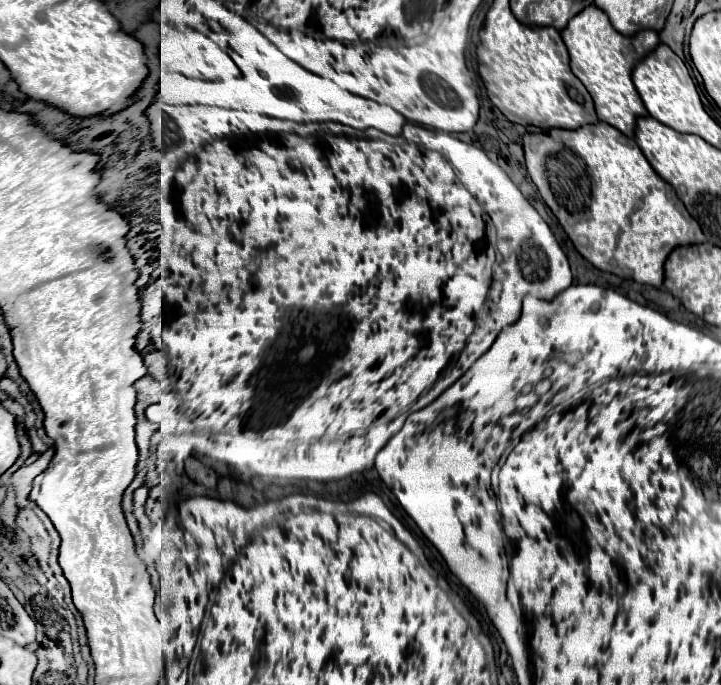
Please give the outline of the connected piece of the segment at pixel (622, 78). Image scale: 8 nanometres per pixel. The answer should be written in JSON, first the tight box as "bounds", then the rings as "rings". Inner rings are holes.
{"bounds":[561,6,661,138],"rings":[[[589,6],[585,8],[585,12],[579,12],[567,24],[561,36],[571,56],[571,70],[593,96],[597,116],[609,126],[623,132],[625,136],[633,138],[637,128],[637,118],[649,116],[649,112],[643,106],[639,92],[635,92],[631,72],[641,58],[645,58],[649,52],[653,52],[661,44],[659,34],[653,30],[643,30],[635,36],[623,36],[611,26],[605,12],[601,12],[597,6]]]}

